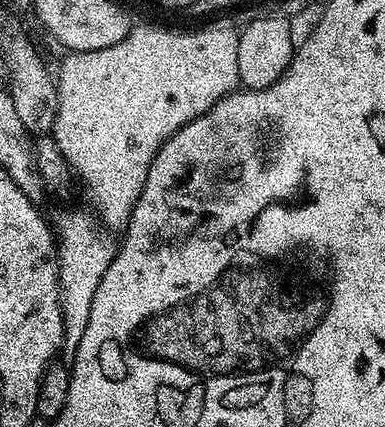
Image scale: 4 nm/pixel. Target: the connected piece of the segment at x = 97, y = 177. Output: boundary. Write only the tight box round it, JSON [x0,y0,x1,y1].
[51,27,240,229]

